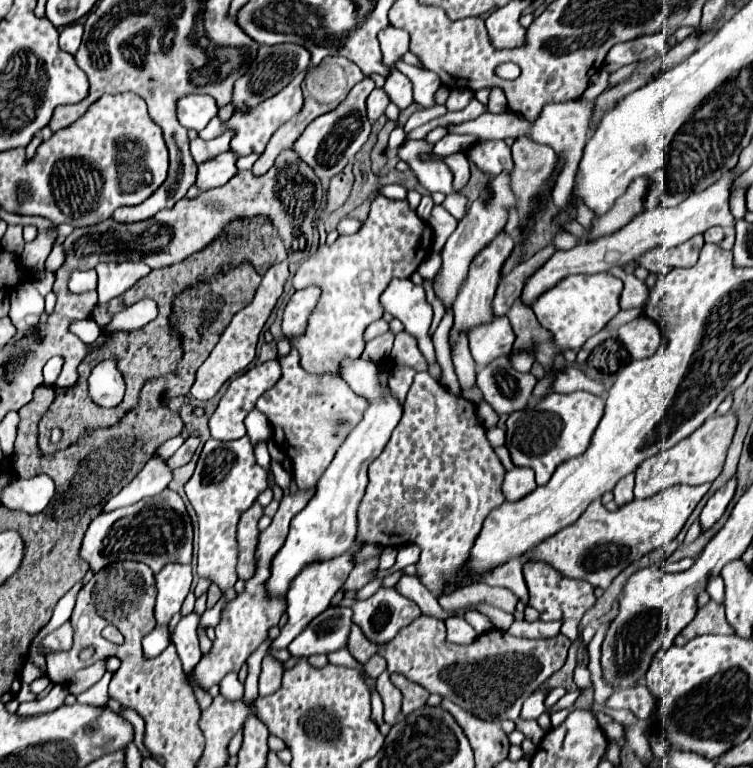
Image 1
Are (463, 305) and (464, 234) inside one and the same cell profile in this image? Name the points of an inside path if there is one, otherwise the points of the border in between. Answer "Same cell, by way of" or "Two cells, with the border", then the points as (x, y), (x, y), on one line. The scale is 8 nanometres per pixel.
Two cells, with the border (452, 310), (453, 301), (457, 298), (457, 293), (459, 293), (461, 285), (468, 275), (469, 265), (473, 262), (475, 255), (484, 248)

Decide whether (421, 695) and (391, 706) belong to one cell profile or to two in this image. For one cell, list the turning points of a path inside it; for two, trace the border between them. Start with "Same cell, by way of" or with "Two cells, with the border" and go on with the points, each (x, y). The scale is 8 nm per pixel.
Two cells, with the border (390, 674), (390, 680), (392, 680), (393, 685), (395, 685), (395, 687), (397, 687), (397, 689), (401, 691), (401, 717)

